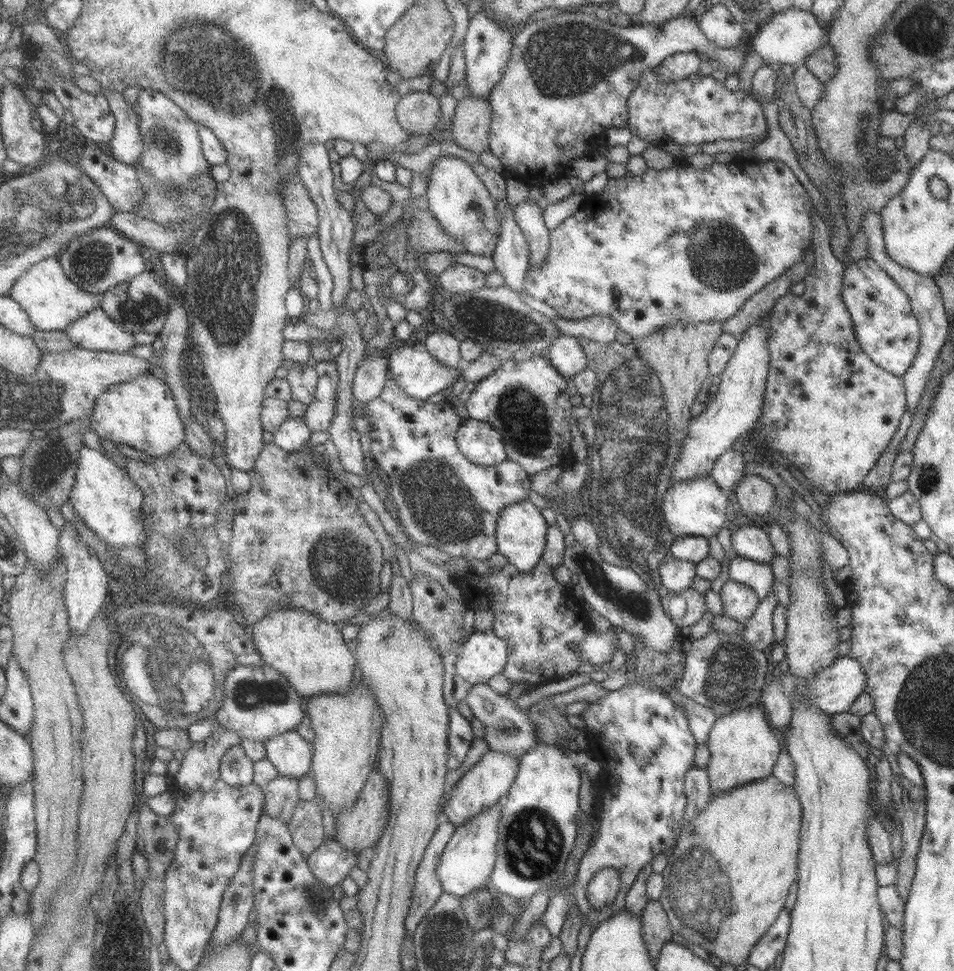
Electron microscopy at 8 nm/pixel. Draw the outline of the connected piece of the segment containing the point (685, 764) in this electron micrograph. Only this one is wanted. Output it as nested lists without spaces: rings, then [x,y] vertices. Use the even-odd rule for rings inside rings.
[[[678,635],[671,643],[669,652],[657,654],[651,648],[647,648],[647,646],[643,646],[633,639],[634,653],[627,656],[626,663],[621,667],[621,671],[635,671],[637,678],[617,690],[609,691],[601,699],[591,702],[588,709],[580,715],[585,724],[583,727],[586,731],[585,746],[589,755],[600,762],[600,774],[592,781],[598,793],[593,808],[599,824],[597,824],[597,833],[593,837],[593,843],[579,865],[579,873],[575,879],[577,883],[571,889],[551,896],[547,909],[541,917],[543,923],[549,927],[553,937],[559,937],[562,934],[569,908],[573,904],[577,904],[581,908],[585,915],[584,922],[591,922],[591,931],[609,916],[615,915],[615,912],[624,910],[626,894],[631,884],[634,884],[635,874],[647,862],[650,862],[653,856],[659,853],[666,854],[665,849],[675,846],[682,826],[683,815],[685,815],[686,800],[685,794],[683,794],[685,772],[695,766],[693,758],[696,745],[695,738],[689,732],[687,716],[669,696],[665,696],[661,690],[655,688],[655,684],[651,682],[651,677],[672,672],[672,674],[667,675],[668,682],[677,685],[684,670],[683,666],[685,666],[687,643],[687,639]],[[674,666],[680,668],[681,671],[673,672]],[[605,867],[611,867],[618,872],[621,881],[618,896],[615,896],[613,902],[610,905],[607,904],[607,907],[601,908],[601,910],[593,910],[589,904],[589,901],[592,901],[589,900],[589,885],[592,884],[595,873]]]

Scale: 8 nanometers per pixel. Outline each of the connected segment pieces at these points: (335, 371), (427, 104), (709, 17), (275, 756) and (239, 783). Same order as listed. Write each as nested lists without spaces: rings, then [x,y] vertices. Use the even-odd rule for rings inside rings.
[[[334,359],[319,361],[315,367],[320,374],[317,395],[315,395],[315,401],[309,407],[306,407],[304,417],[313,431],[329,431],[331,422],[335,418],[340,372]]]
[[[429,91],[407,93],[397,104],[400,124],[415,135],[429,135],[441,119],[441,102]]]
[[[721,3],[712,5],[695,22],[708,42],[714,43],[718,48],[737,47],[741,42],[743,25],[735,22],[729,10]]]
[[[298,729],[275,736],[266,743],[267,759],[283,776],[301,778],[311,772],[314,763],[313,745],[305,740]]]
[[[242,745],[233,746],[222,757],[220,768],[223,780],[230,785],[248,789],[254,784],[254,760],[249,758]]]

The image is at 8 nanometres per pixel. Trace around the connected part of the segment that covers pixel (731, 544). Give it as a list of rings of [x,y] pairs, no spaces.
[[[741,526],[737,532],[732,532],[724,536],[724,541],[729,554],[743,556],[760,563],[771,563],[775,556],[773,546],[768,535],[761,528],[751,528],[751,526]]]

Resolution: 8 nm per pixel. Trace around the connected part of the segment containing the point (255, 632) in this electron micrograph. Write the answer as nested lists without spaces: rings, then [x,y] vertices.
[[[288,609],[274,611],[251,626],[250,632],[258,646],[257,652],[283,676],[287,676],[304,698],[345,694],[354,686],[358,662],[336,623],[327,622],[304,609]]]

